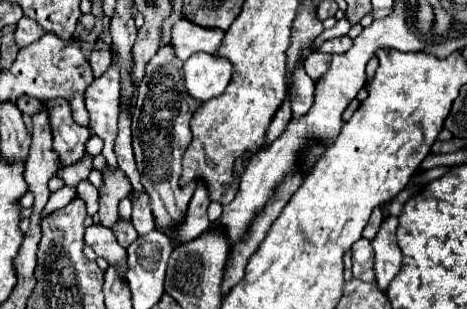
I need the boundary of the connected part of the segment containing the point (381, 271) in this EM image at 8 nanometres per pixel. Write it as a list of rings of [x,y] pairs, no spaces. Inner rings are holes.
[[[385,217],[377,237],[373,239],[377,287],[381,291],[387,291],[389,283],[395,279],[395,275],[401,269],[401,251],[399,245],[395,243],[395,231],[397,231],[397,219]]]

